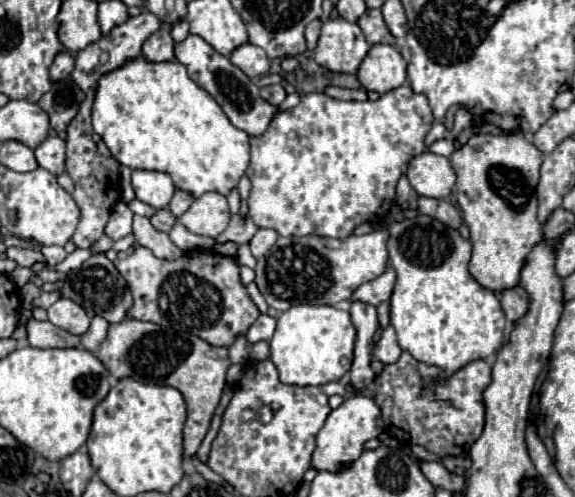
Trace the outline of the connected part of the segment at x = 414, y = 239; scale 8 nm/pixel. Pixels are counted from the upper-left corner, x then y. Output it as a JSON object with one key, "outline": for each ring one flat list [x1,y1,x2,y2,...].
{"outline":[[418,215,416,219,406,219,402,223,388,219,388,231,388,257,392,269,396,271,396,287,390,299,390,325,396,329,400,347,414,359,440,367,446,377,452,377,470,361,486,359,488,355,496,353,502,345,506,317,498,297,492,291,482,289,468,273,472,255,470,241,462,239,456,229,450,229,426,215]]}

